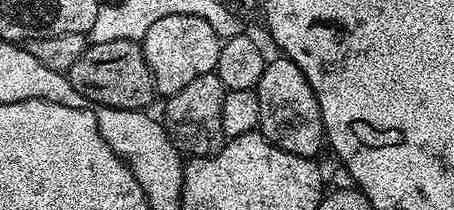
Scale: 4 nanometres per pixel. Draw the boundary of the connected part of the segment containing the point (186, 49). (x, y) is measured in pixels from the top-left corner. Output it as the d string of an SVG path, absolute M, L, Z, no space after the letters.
M196 16L163 17L148 29L140 42L144 61L154 78L155 92L162 97L180 93L195 77L211 74L217 68L223 44L208 22Z

